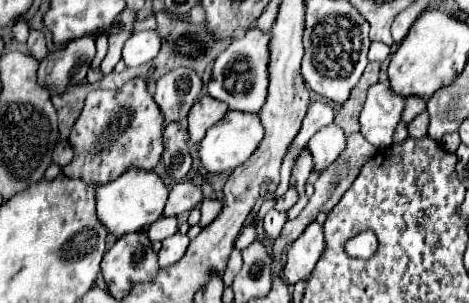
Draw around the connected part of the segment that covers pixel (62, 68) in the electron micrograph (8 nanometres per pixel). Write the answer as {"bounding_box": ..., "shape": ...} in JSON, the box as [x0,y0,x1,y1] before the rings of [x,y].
{"bounding_box":[39,35,95,91],"shape":[[[85,35],[73,39],[63,51],[49,53],[39,67],[39,81],[43,85],[53,85],[57,91],[65,91],[71,85],[79,85],[91,61],[95,57],[95,37]]]}

